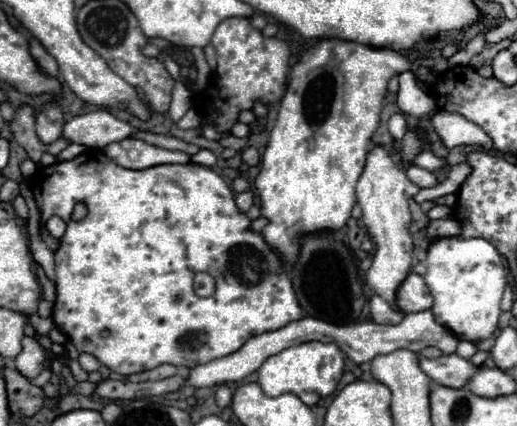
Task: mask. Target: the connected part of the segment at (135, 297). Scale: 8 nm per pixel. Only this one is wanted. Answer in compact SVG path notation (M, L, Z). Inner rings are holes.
M87 149L83 151L79 157L71 159L71 161L57 161L55 165L49 167L41 167L33 177L31 177L31 191L35 195L37 207L41 209L41 223L45 223L51 215L59 215L63 221L67 221L67 231L63 235L61 241L55 241L47 229L41 229L41 237L47 243L47 247L55 253L55 271L57 271L57 301L53 307L53 321L57 325L57 329L61 333L65 333L73 345L77 347L79 353L91 353L95 355L105 367L109 367L115 373L121 375L131 375L131 373L139 373L139 371L147 371L153 369L157 365L169 363L175 367L195 367L195 365L205 365L209 361L225 357L237 349L241 349L241 345L245 345L245 341L249 341L249 337L267 333L267 331L277 331L285 325L289 325L291 321L299 321L303 317L301 305L297 305L297 297L293 293L293 285L289 281L287 275L287 267L283 257L263 239L261 233L251 231L251 219L239 211L239 207L235 205L235 197L229 189L229 185L223 181L221 175L217 175L213 169L203 167L203 165L195 165L195 163L185 163L185 165L155 165L143 171L133 171L133 169L125 169L113 161L105 161L109 159L103 151L99 149ZM77 203L85 203L87 205L87 215L81 221L73 221L71 213L75 209ZM197 271L205 271L209 275L215 277L217 289L211 297L197 297L193 293L193 275ZM101 331L109 331L107 337L101 335Z

